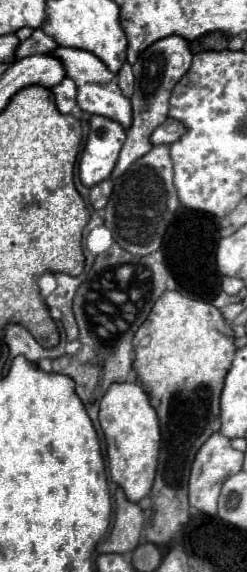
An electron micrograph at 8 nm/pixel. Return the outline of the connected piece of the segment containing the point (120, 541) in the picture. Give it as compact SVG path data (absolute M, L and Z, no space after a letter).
M118 488L116 490L116 518L114 518L114 528L110 536L98 544L98 552L118 552L126 554L132 552L142 534L144 526L144 514L142 508L136 502L128 502L124 492Z

